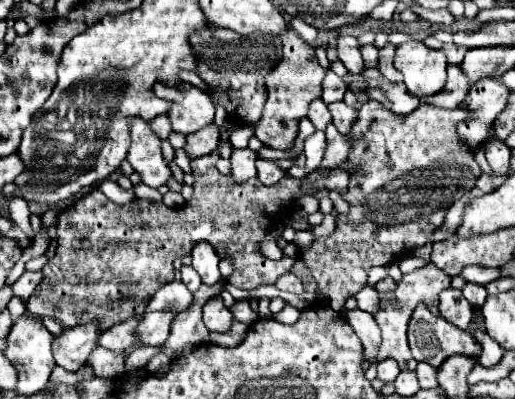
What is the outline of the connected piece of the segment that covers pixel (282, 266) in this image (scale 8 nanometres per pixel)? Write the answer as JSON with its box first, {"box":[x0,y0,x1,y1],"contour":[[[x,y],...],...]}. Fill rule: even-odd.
{"box":[26,133,304,333],"contour":[[[221,133],[214,153],[190,163],[192,177],[212,177],[212,183],[216,183],[212,203],[208,195],[194,197],[194,201],[180,209],[138,197],[126,205],[116,205],[102,191],[94,189],[68,211],[60,213],[56,223],[56,257],[44,265],[42,283],[36,287],[26,309],[48,315],[66,327],[98,321],[98,331],[104,333],[116,323],[142,315],[150,297],[162,285],[174,281],[172,261],[190,255],[192,247],[202,241],[210,243],[220,259],[230,257],[234,261],[234,279],[230,279],[234,287],[252,291],[260,285],[274,285],[280,275],[290,271],[294,259],[282,257],[270,261],[258,251],[260,241],[272,225],[250,219],[252,209],[248,189],[250,185],[256,185],[259,190],[274,193],[274,204],[279,204],[282,217],[285,216],[285,207],[297,200],[304,179],[284,176],[276,185],[264,186],[257,177],[237,183],[230,175],[222,175],[216,169],[220,157],[218,149],[229,135]],[[242,223],[248,224],[242,226]]]}

